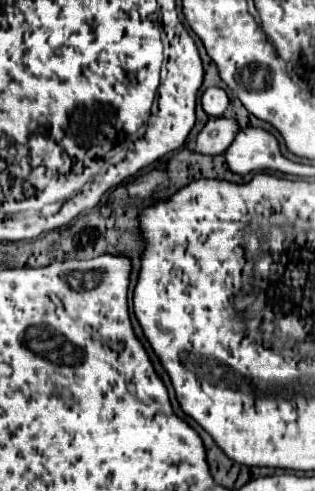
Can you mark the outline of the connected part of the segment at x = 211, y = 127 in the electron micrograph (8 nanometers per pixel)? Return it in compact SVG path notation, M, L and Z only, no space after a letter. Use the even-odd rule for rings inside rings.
M220 117L220 119L210 119L204 129L198 133L196 137L196 145L194 145L194 153L202 153L202 155L220 155L224 153L224 149L232 143L232 139L236 137L234 133L238 133L236 129L236 121Z

